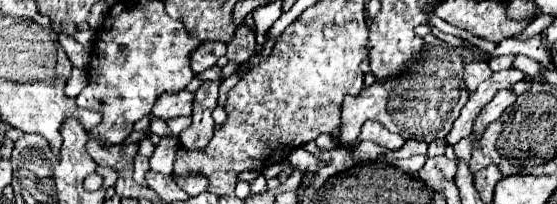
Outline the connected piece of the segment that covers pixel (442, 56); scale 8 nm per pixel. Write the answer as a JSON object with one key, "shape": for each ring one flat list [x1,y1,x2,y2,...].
{"shape":[[441,45,429,47,421,53,421,61,415,61,409,69,389,81,377,81,371,87,365,87,357,97,345,97,343,115,341,115,341,143,353,145,361,133,361,127,367,119,383,123,389,131,401,133,403,139,415,139,431,143,443,139,453,121,459,117,469,91,465,89,463,79,463,57,457,49]]}

